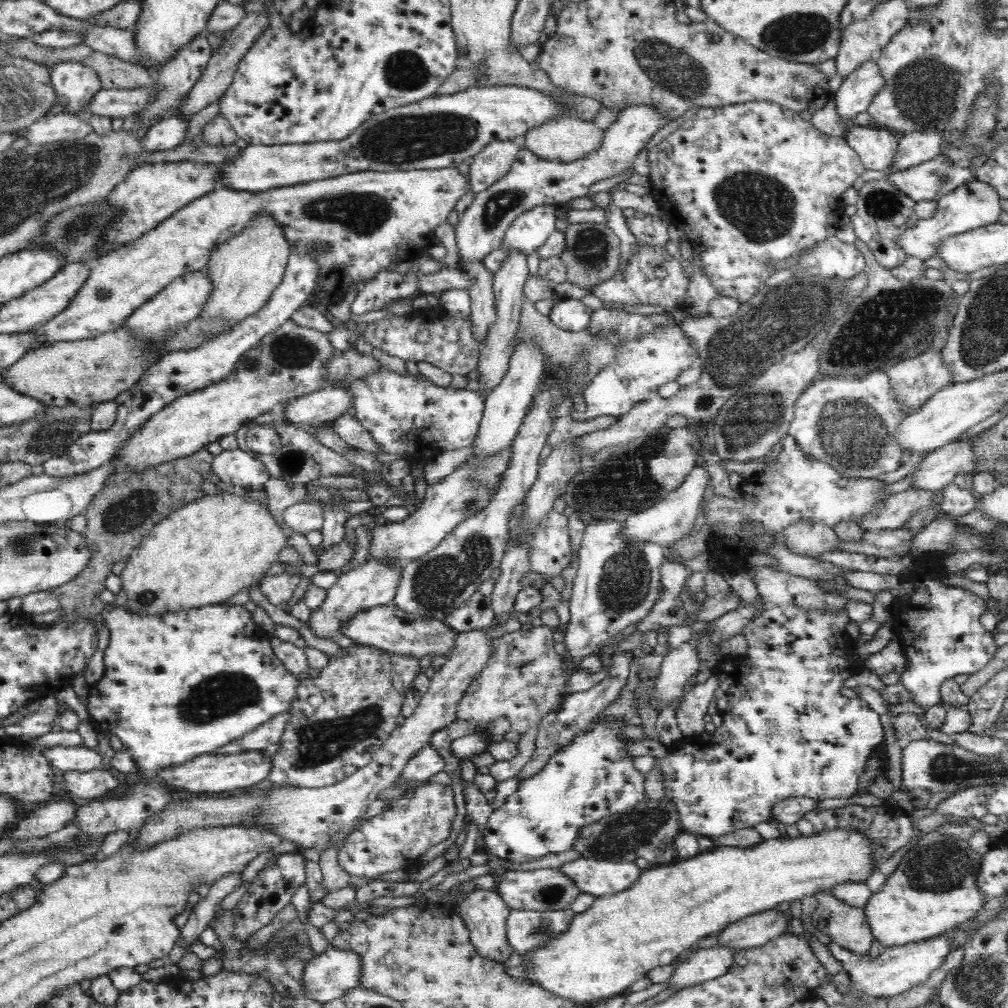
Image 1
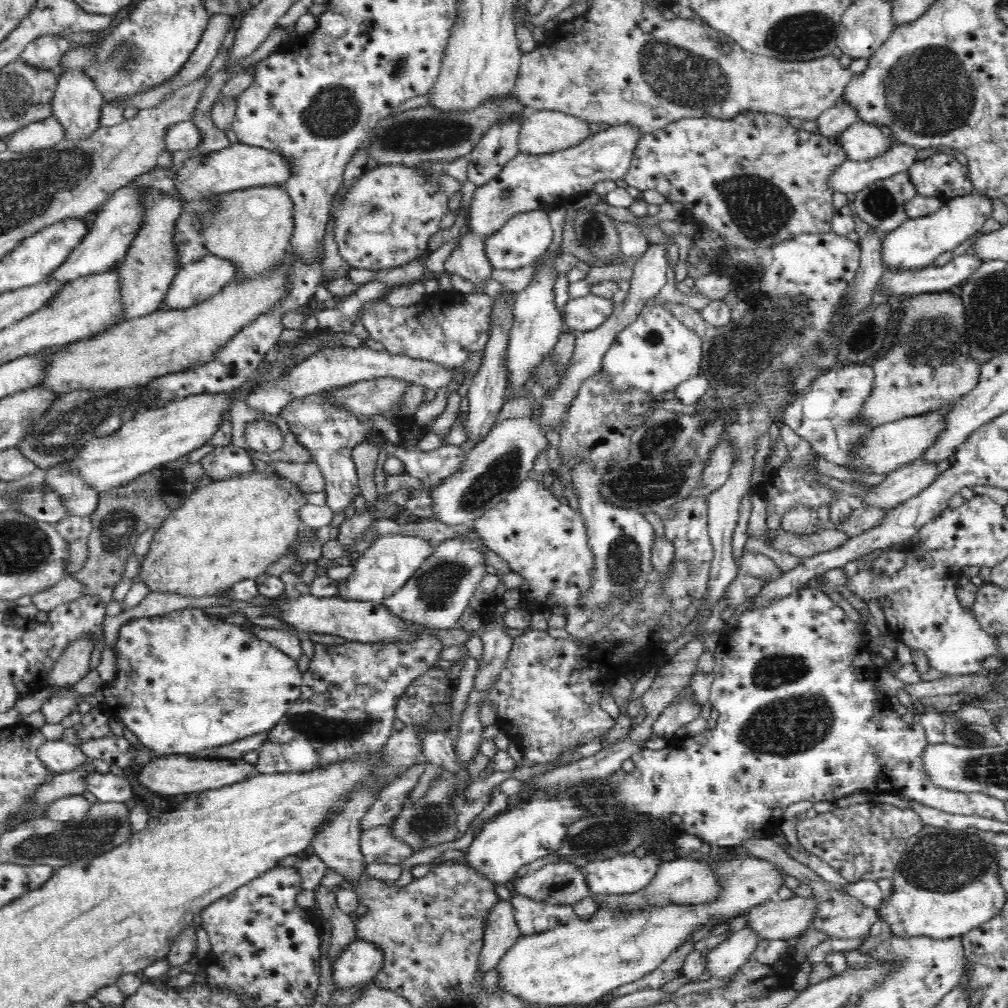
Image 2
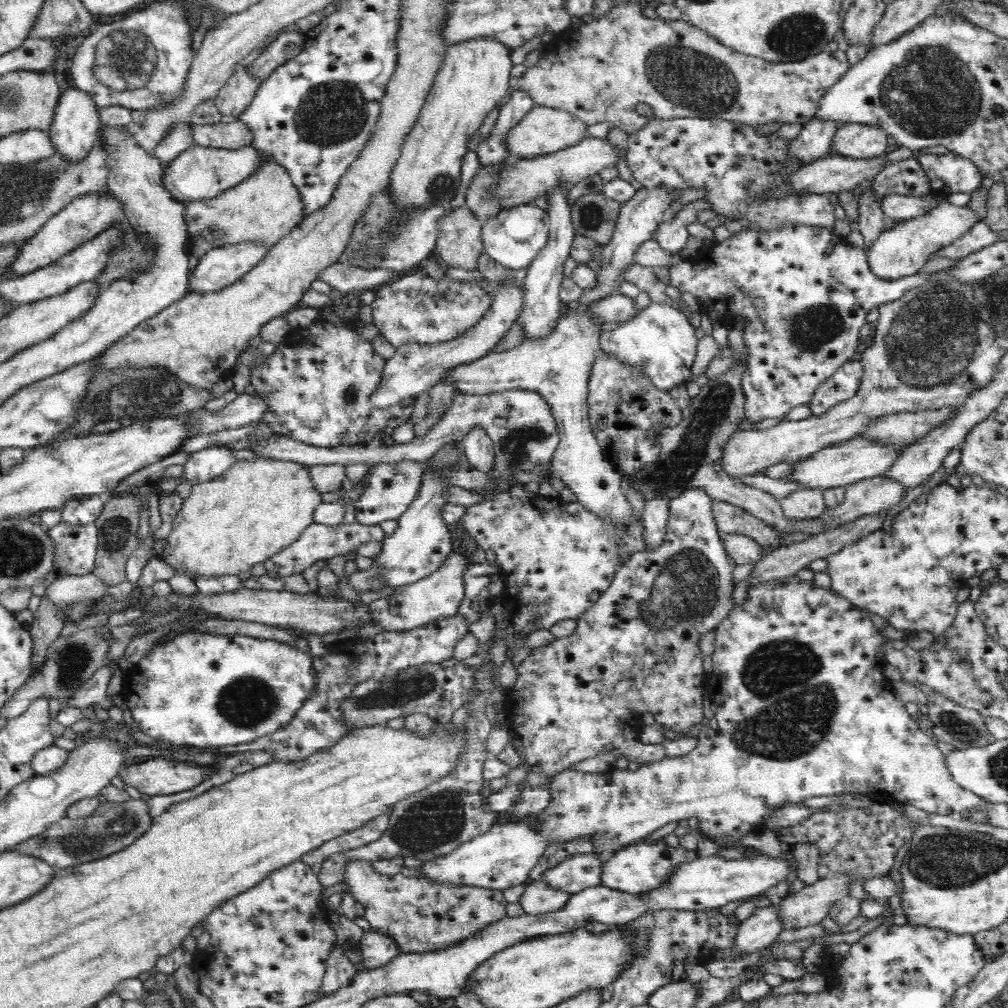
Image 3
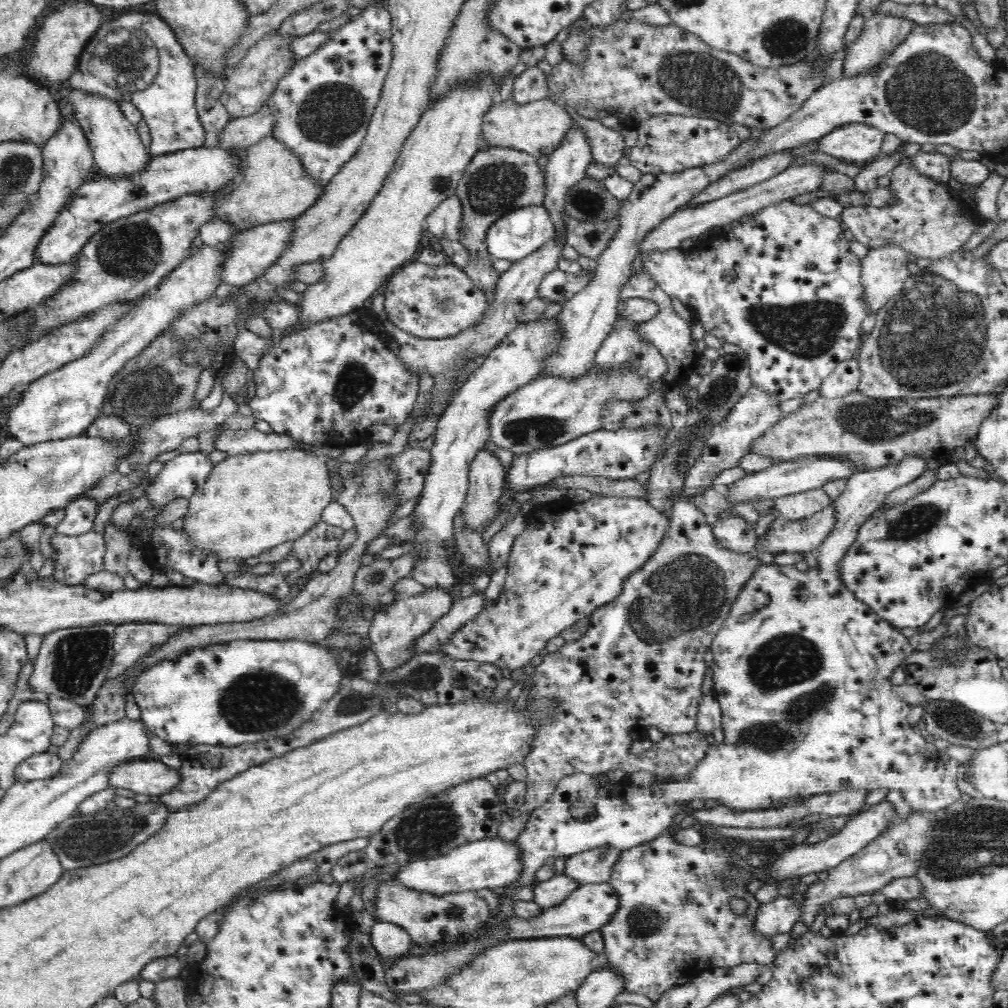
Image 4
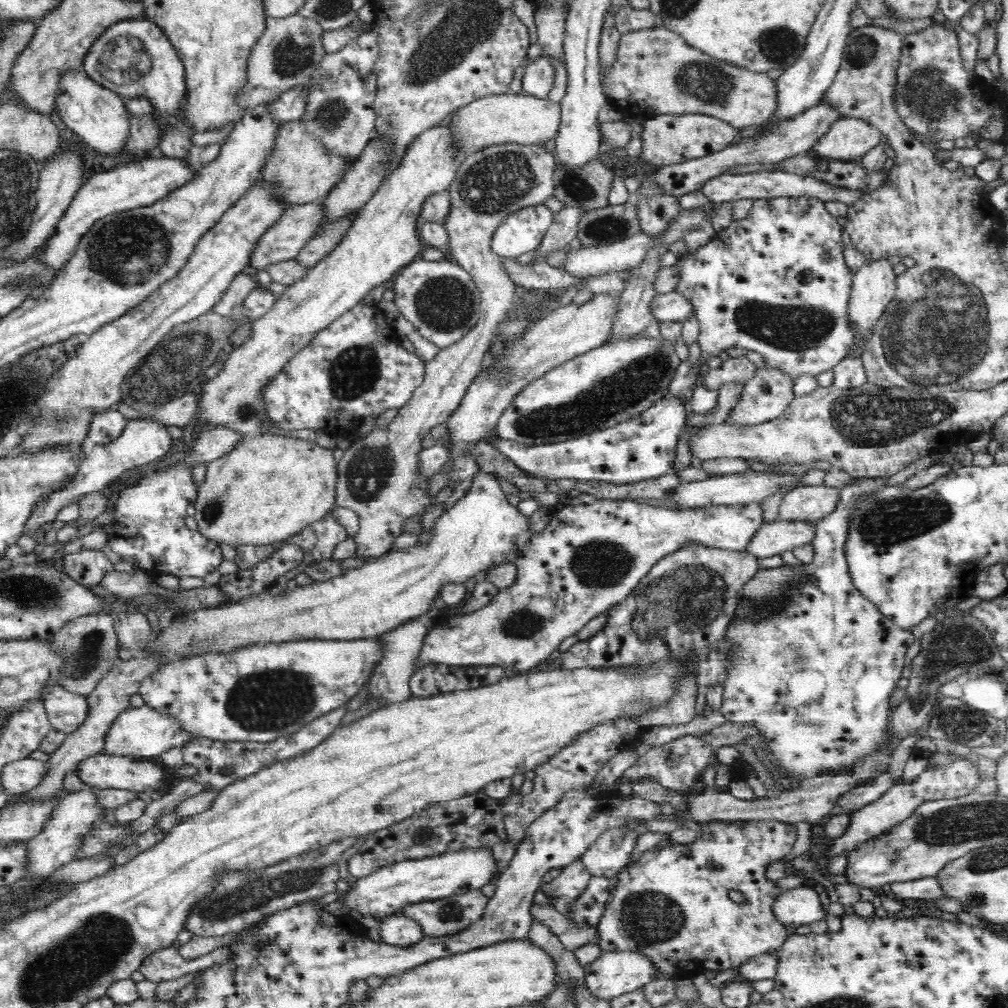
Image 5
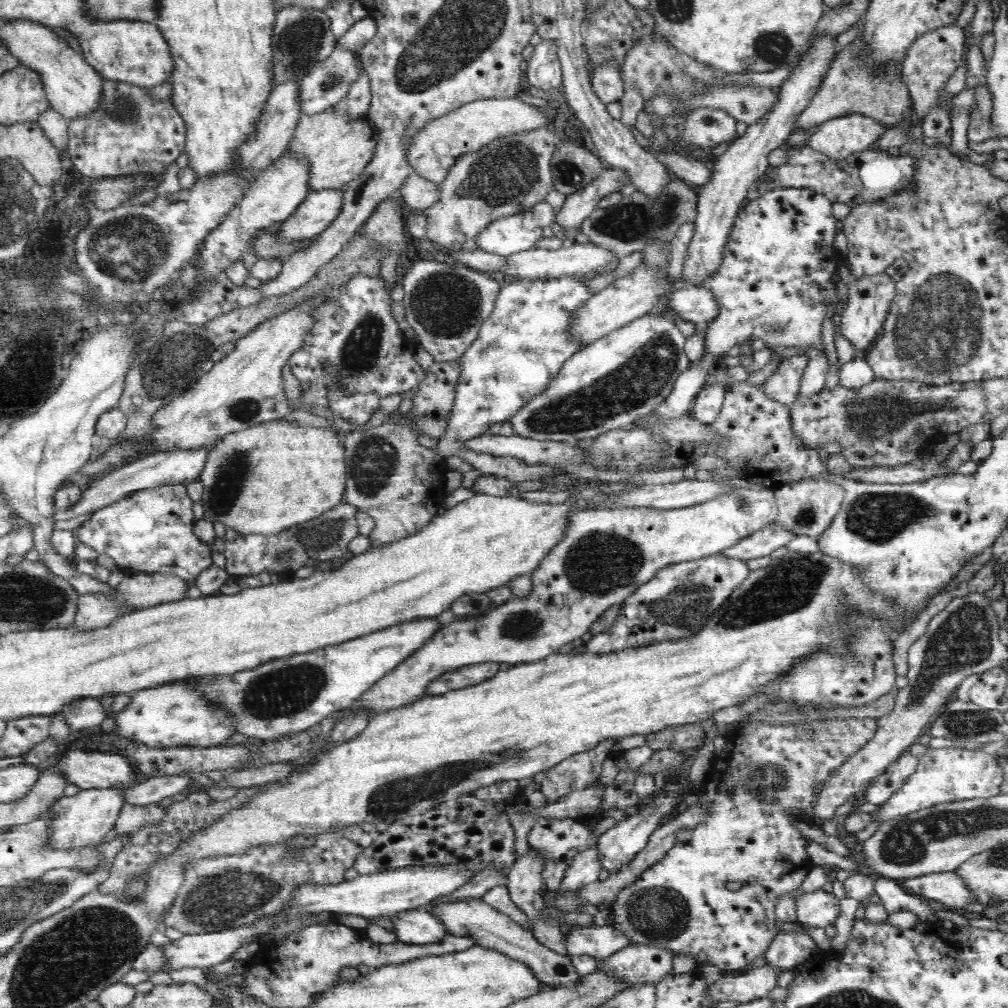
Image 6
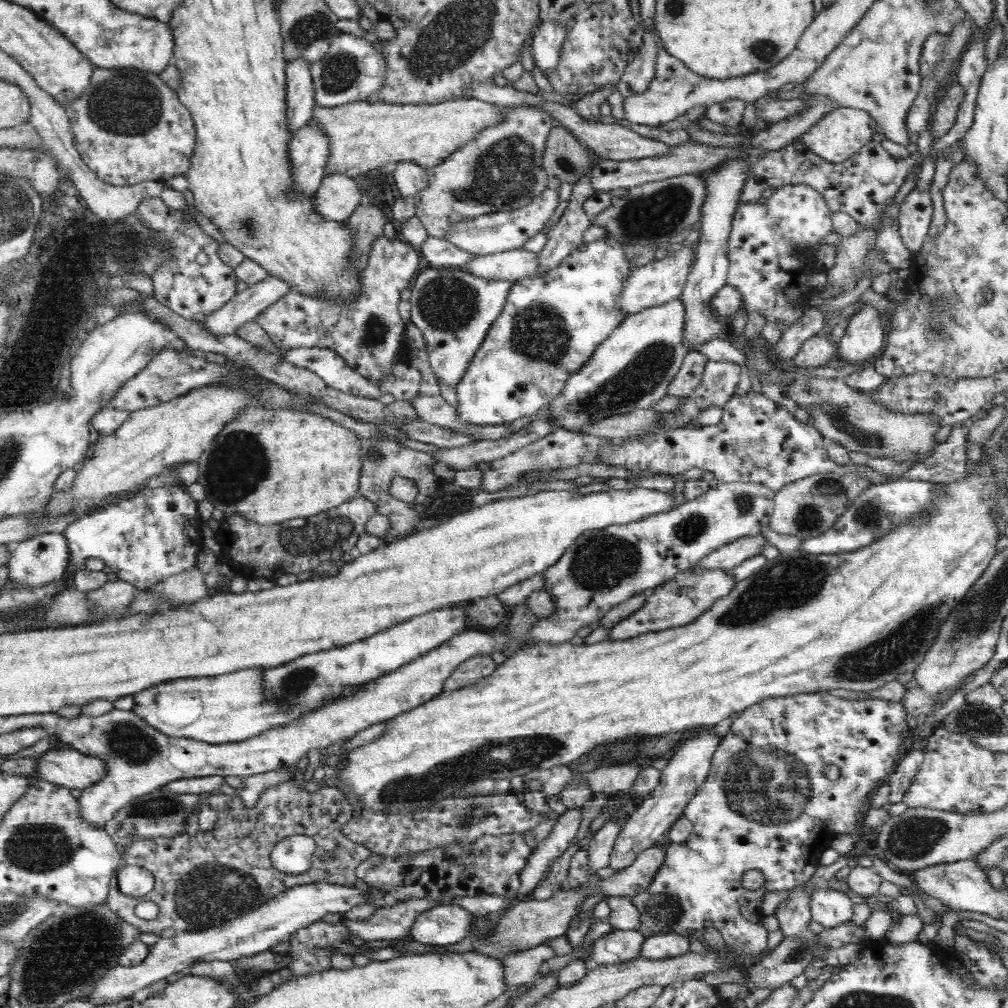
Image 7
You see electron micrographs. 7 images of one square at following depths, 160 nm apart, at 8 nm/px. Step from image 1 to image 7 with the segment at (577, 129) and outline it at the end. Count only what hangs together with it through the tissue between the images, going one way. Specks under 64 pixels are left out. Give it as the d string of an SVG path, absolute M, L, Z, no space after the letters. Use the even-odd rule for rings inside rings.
M471 97L434 105L362 101L332 108L317 105L311 121L330 142L325 176L341 173L354 179L378 166L402 162L412 162L426 170L434 168L473 141L482 130L501 122L502 108Z

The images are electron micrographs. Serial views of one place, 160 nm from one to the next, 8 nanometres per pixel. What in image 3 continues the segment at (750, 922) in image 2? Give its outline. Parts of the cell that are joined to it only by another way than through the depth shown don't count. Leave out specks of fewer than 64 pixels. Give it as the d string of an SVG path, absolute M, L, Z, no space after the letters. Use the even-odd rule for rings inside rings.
M828 875L799 892L787 894L774 909L780 915L782 930L804 928L820 924L836 900L849 900L848 884L856 877Z

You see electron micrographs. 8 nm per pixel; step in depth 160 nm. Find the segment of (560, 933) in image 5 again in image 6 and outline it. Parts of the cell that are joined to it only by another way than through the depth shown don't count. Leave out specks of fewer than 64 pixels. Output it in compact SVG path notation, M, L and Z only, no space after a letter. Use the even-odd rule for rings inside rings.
M568 924L569 929L565 935L567 951L570 955L580 956L587 954L599 962L602 958L618 952L620 948L630 945L628 937L614 927L593 925Z

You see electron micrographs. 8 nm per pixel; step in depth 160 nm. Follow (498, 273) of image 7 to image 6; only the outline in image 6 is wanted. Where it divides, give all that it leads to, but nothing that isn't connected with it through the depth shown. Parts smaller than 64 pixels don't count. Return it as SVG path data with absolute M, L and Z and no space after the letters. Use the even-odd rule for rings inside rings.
M592 241L586 243L569 244L558 250L544 249L542 246L534 247L524 252L507 256L505 276L511 279L557 279L560 277L584 277L587 274L612 264L617 258L613 250L606 250Z

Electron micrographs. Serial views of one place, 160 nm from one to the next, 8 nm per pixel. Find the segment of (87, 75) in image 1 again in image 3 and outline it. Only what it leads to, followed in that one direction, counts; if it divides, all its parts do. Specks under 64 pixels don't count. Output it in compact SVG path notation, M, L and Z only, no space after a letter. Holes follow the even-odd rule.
M74 86L61 92L55 116L50 126L49 135L56 151L68 161L83 160L94 147L96 140L102 138L103 126L100 123L99 108L88 93Z

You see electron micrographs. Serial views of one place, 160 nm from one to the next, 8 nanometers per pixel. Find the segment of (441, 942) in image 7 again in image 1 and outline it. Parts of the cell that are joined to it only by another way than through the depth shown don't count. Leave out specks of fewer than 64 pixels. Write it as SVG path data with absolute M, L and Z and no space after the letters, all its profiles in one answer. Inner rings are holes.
M328 946L325 952L312 957L302 970L302 995L316 1002L327 1003L346 994L360 984L360 957L354 951L344 951Z

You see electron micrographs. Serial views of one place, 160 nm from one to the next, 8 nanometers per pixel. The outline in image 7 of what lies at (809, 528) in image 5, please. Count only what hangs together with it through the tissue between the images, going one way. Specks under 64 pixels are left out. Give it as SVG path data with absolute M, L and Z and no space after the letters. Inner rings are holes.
M762 533L742 537L708 553L708 556L699 562L698 567L703 567L707 571L732 571L750 557L762 555L764 547L768 545L769 540Z

